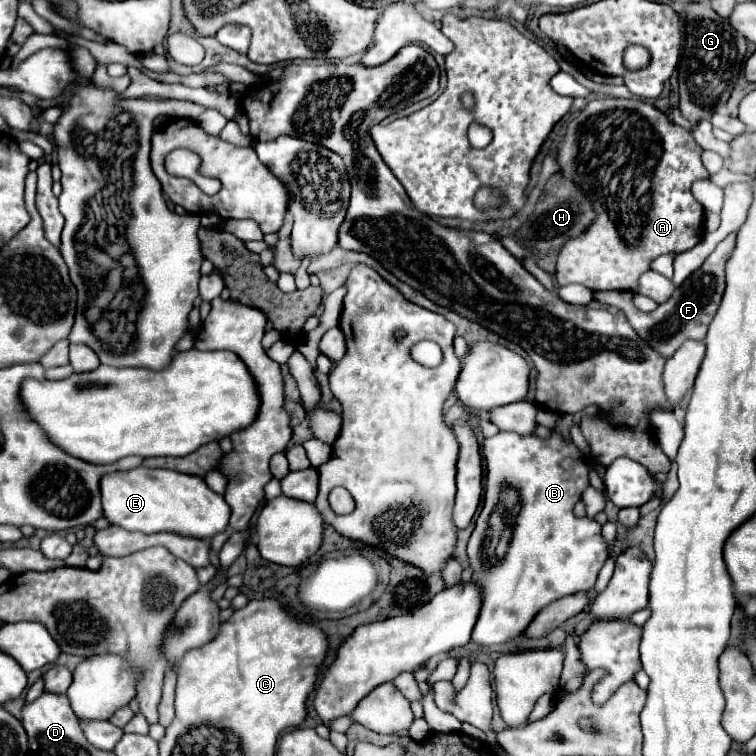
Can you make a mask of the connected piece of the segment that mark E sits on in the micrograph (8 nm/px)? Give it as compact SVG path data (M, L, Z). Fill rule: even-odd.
M138 466L128 472L112 472L102 476L102 508L110 524L130 532L174 532L180 536L208 540L228 528L230 506L220 494L210 490L200 476L190 476L166 468Z

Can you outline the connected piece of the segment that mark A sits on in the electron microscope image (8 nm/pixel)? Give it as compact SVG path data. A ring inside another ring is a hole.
M596 98L596 100L588 102L586 108L582 110L582 114L572 118L566 124L566 132L564 132L564 136L560 138L560 144L558 144L556 162L560 166L560 174L566 180L574 182L588 196L596 216L594 216L594 224L590 228L586 228L586 232L582 232L582 236L576 236L574 240L568 240L562 246L562 252L558 254L558 260L556 260L556 282L558 282L558 286L582 284L582 286L586 286L586 288L590 288L594 292L596 290L634 290L638 276L650 268L650 262L654 258L658 258L662 254L680 254L680 252L686 252L686 250L694 248L698 244L698 240L702 238L702 232L704 232L702 230L704 208L692 196L690 186L698 178L708 178L708 170L704 168L704 164L700 160L700 154L702 154L702 148L698 148L698 144L694 142L692 132L684 130L678 124L672 124L664 112L660 112L656 106L652 106L652 104L644 102L644 100L638 100L638 98Z

